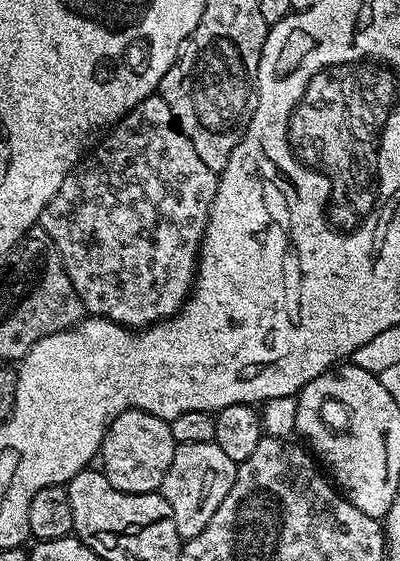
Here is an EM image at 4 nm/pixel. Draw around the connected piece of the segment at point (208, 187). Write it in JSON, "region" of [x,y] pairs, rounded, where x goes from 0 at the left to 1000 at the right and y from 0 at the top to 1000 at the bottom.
{"region":[[[398,168],[358,175],[348,189],[330,193],[290,225],[273,230],[260,248],[175,303],[168,317],[158,317],[158,332],[148,332],[148,346],[138,346],[128,360],[118,360],[118,367],[103,376],[98,394],[100,412],[115,414],[128,431],[138,431],[138,446],[148,446],[148,460],[158,460],[168,496],[178,496],[178,510],[188,510],[188,524],[198,524],[215,558],[303,578],[310,585],[350,588],[378,578],[393,578],[400,570],[418,570],[453,554],[453,547],[483,517],[493,453],[503,447],[503,426],[513,421],[513,399],[523,394],[523,369],[538,353],[543,316],[545,308],[510,292],[508,282],[488,275],[488,260],[478,260],[473,248],[445,232],[433,217],[428,189],[418,189],[418,182],[408,182]]]}

